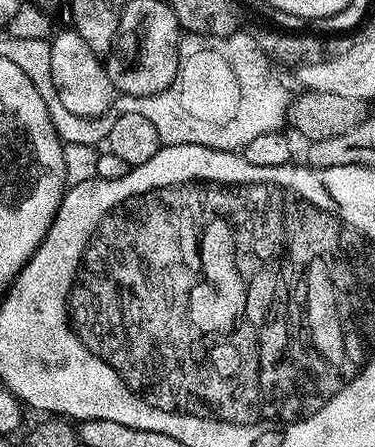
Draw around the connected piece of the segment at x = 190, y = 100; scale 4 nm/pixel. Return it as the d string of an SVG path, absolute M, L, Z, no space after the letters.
M237 33L232 36L212 36L185 34L180 41L180 68L176 74L176 79L170 85L170 89L166 89L157 95L150 95L144 98L133 98L130 103L131 110L142 113L142 117L146 117L150 121L150 125L154 125L154 129L158 129L158 137L161 144L173 147L174 145L202 145L209 147L215 151L235 151L239 152L250 141L254 141L254 137L259 137L262 133L270 133L271 131L279 131L290 119L290 95L284 88L284 83L278 76L272 72L274 68L273 60L269 59L268 55L258 45L255 34Z

